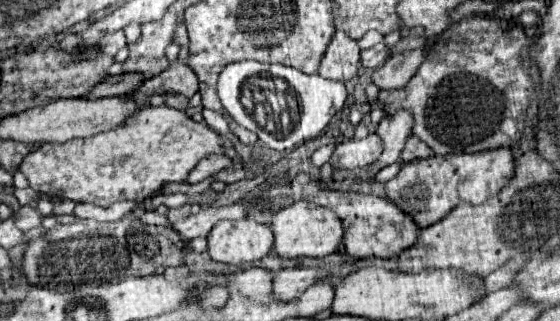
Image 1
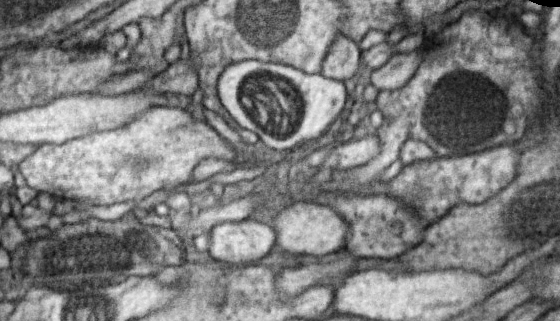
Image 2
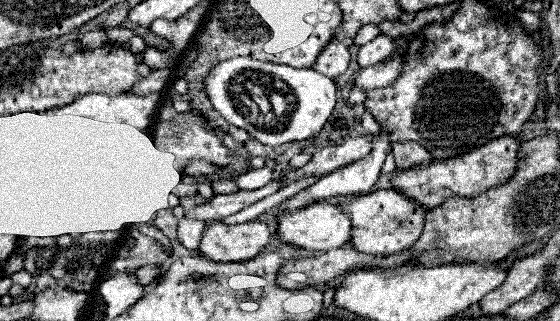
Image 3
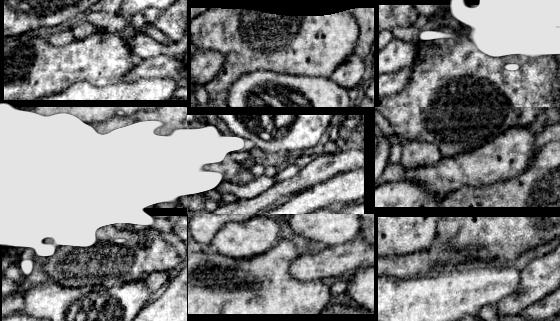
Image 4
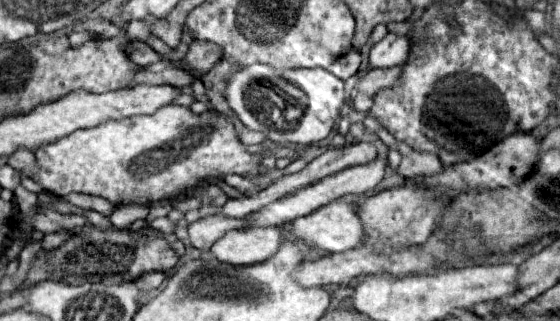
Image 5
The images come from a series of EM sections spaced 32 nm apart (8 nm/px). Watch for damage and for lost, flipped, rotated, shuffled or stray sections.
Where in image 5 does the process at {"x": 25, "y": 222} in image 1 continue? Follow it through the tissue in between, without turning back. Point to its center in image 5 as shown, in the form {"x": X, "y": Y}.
{"x": 49, "y": 221}

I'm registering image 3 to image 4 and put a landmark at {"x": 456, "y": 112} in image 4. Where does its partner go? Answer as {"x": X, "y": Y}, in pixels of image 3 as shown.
{"x": 447, "y": 118}

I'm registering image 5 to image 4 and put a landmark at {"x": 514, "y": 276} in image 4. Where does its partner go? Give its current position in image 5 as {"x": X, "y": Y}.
{"x": 510, "y": 273}

